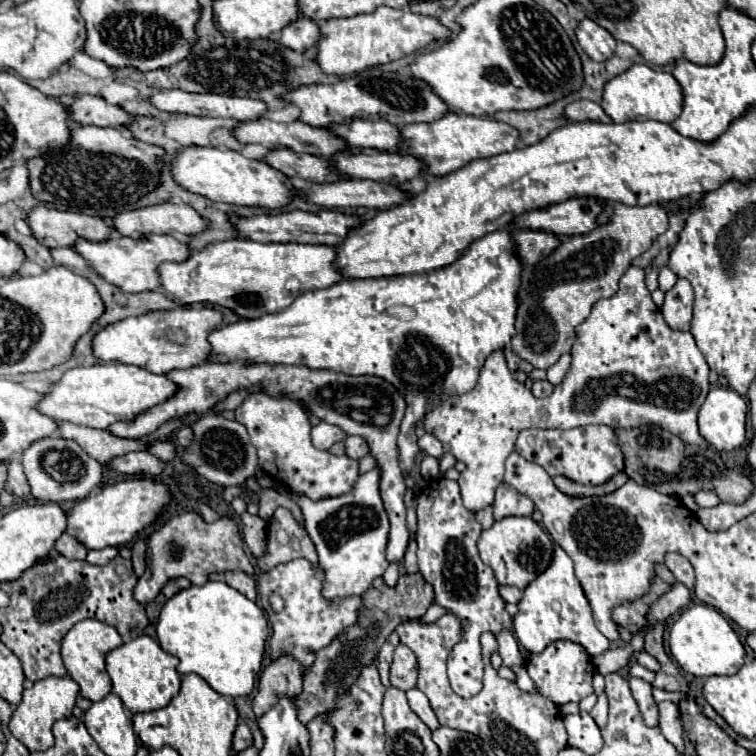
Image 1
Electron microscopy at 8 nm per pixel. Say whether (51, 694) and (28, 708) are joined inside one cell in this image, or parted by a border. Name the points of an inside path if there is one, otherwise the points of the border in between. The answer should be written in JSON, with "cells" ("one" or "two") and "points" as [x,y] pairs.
{"cells":"one","points":[[39,712],[26,711]]}

